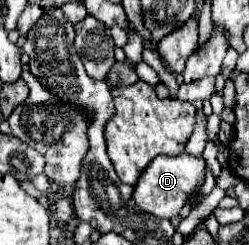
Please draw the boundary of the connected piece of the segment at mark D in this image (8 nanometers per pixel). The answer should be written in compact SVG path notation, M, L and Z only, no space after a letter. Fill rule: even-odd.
M177 155L177 157L155 157L149 167L141 173L137 185L133 187L133 201L141 211L147 211L159 219L177 217L185 201L197 193L205 179L205 159L193 155Z

